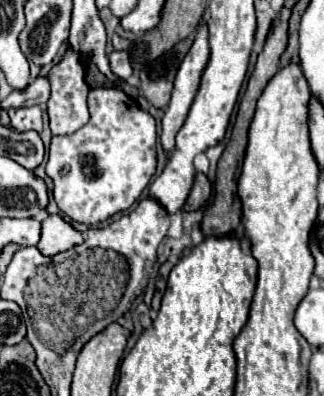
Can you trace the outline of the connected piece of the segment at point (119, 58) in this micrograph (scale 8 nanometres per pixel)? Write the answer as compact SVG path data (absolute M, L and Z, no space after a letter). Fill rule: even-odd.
M113 51L109 55L109 65L111 65L111 71L119 77L119 79L129 79L133 69L129 65L129 55L125 51Z

